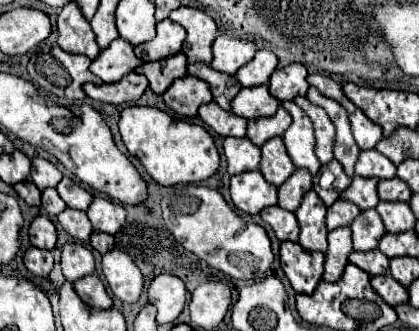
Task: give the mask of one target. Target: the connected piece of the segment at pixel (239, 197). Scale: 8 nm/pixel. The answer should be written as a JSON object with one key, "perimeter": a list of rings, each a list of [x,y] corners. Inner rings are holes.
{"perimeter":[[[259,169],[231,177],[231,201],[243,213],[255,215],[277,203],[277,187],[265,181]]]}

